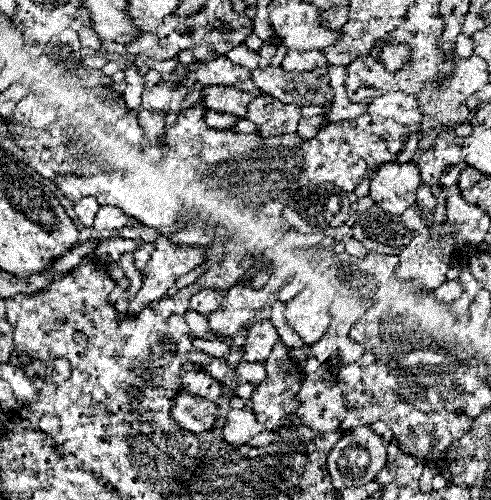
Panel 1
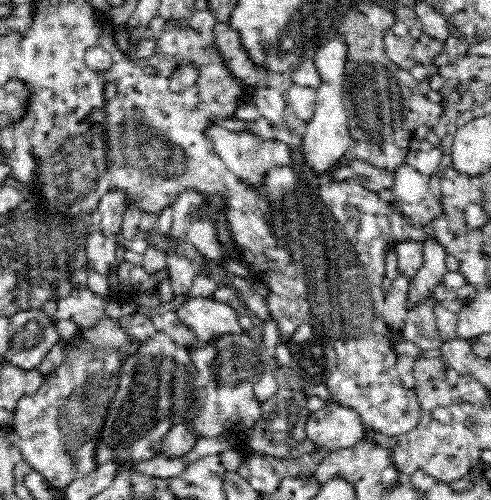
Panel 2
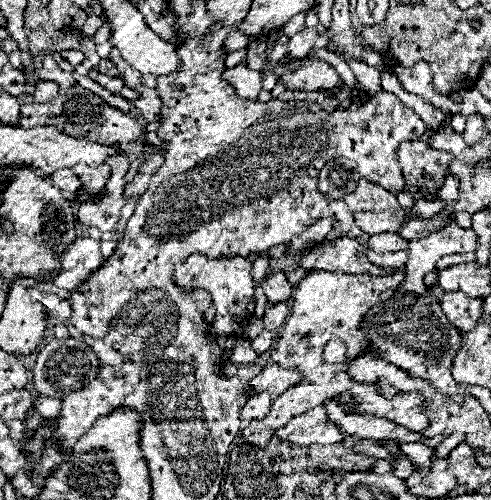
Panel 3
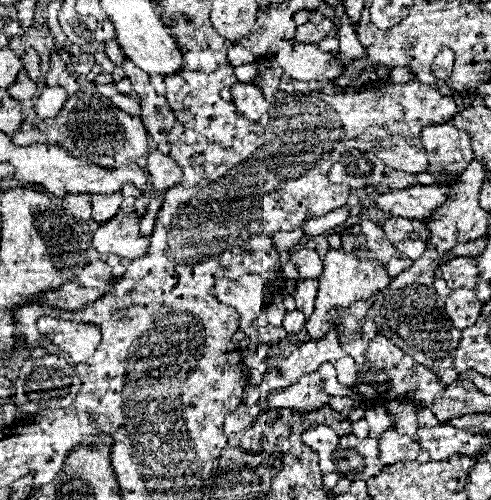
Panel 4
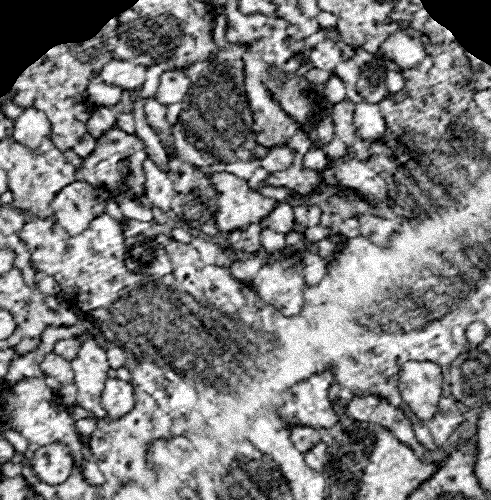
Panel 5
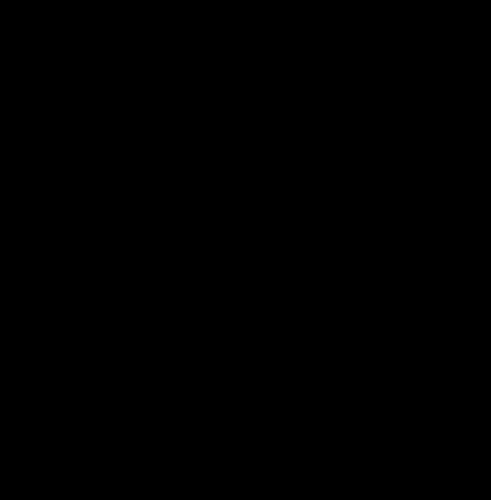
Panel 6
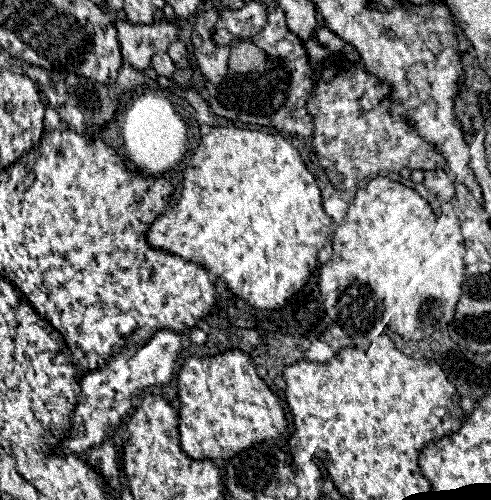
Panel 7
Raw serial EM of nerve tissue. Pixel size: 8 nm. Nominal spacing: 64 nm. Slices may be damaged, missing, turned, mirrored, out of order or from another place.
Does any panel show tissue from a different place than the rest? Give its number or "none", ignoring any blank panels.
7

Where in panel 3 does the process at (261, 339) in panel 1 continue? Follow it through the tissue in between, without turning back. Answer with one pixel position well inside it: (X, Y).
(275, 316)

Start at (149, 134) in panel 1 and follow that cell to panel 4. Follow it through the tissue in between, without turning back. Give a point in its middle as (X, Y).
(166, 174)

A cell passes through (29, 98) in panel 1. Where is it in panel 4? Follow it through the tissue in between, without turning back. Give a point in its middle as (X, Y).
(52, 101)

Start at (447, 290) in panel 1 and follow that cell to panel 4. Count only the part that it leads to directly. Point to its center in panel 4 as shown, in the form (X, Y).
(464, 307)

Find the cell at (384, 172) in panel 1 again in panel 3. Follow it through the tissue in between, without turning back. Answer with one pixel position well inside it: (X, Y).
(424, 169)

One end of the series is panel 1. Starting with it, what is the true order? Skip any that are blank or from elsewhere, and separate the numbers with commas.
1, 2, 5, 4, 3

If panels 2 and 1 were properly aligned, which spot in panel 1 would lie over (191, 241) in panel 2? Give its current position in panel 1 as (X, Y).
(244, 328)

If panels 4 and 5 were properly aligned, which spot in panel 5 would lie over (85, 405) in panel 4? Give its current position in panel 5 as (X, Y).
(472, 336)

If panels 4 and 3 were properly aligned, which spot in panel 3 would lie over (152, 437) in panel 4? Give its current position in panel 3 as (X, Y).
(172, 418)

